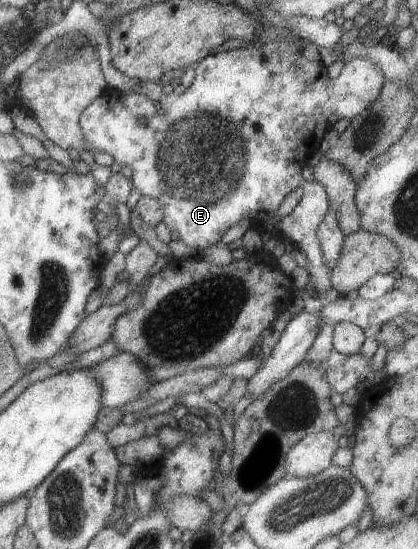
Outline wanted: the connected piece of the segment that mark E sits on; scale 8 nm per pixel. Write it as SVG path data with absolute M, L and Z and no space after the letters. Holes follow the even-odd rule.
M282 37L282 39L276 39L276 41L268 41L260 46L253 47L251 43L246 43L245 47L240 47L234 50L228 50L224 52L208 54L203 57L195 66L195 76L189 87L180 95L170 93L162 95L158 99L158 105L150 97L138 92L138 91L120 91L116 88L106 87L102 95L99 95L84 108L84 111L79 115L80 131L82 131L82 137L86 141L86 149L90 153L92 151L104 151L108 155L114 158L114 161L120 165L127 165L131 171L132 176L129 178L132 181L132 188L138 191L139 196L154 197L158 203L160 203L160 209L162 209L162 223L166 225L169 231L176 233L178 239L192 247L192 249L200 254L203 249L216 243L220 240L220 237L226 233L226 230L231 225L238 223L242 217L248 217L251 222L251 226L259 226L260 231L264 235L268 236L269 231L274 231L278 235L278 240L290 241L292 246L295 246L298 250L304 252L304 257L308 260L306 263L305 271L307 272L307 282L314 291L316 291L319 297L323 296L328 289L331 288L329 270L330 267L327 262L324 261L316 232L326 215L326 211L329 208L329 201L324 191L324 187L318 182L306 181L302 178L300 170L305 164L308 164L316 157L316 150L320 145L320 141L323 139L324 133L327 132L331 123L328 121L330 115L342 119L352 119L356 117L358 113L362 113L380 93L382 85L385 83L384 75L380 73L380 69L364 59L364 57L354 57L354 59L346 60L339 73L338 77L331 79L326 73L326 67L320 63L319 60L310 61L306 59L303 54L303 49L298 46L296 41L292 41L291 37ZM295 187L300 187L303 194L298 201L297 205L290 211L285 217L280 217L276 221L270 221L271 217L276 217L276 209L278 205L289 191L292 191Z

